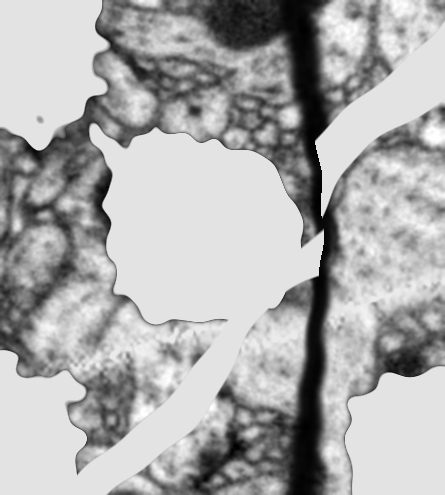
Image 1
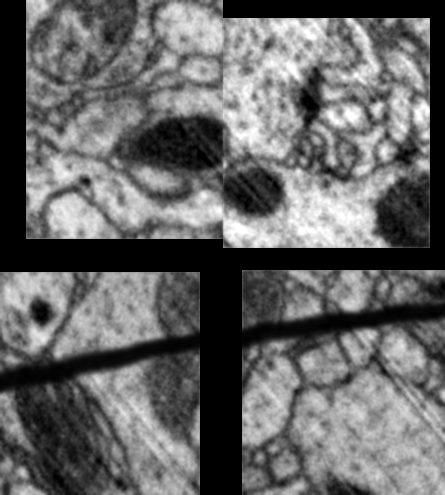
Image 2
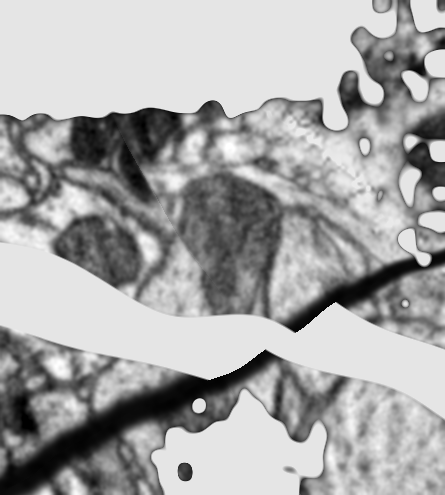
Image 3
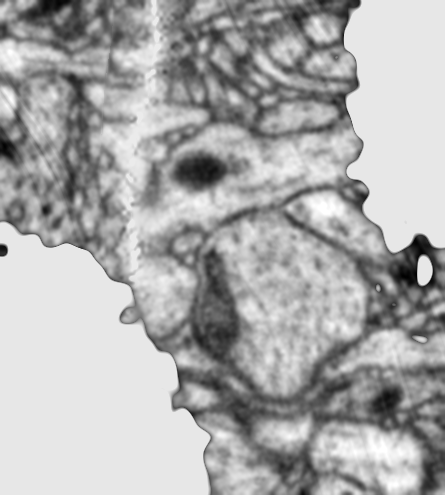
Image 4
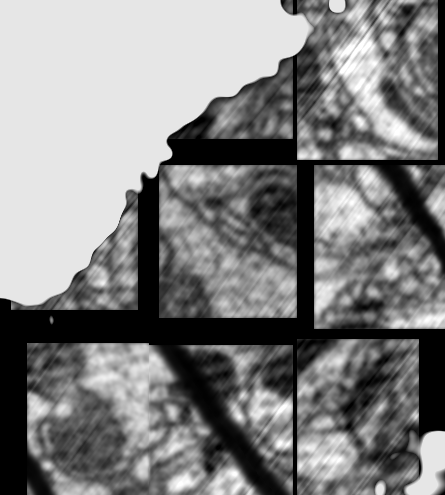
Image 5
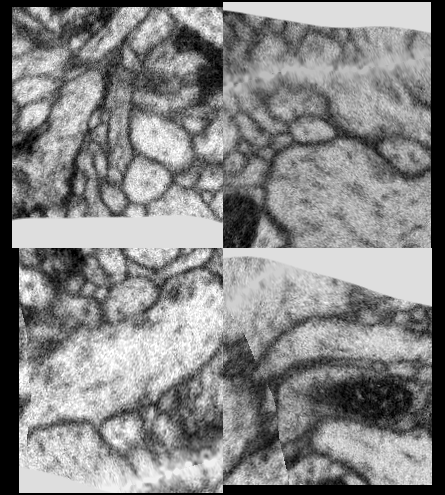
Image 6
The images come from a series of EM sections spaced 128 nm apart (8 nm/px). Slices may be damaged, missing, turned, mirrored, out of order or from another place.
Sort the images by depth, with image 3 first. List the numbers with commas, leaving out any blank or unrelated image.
3, 2, 5, 1, 4, 6

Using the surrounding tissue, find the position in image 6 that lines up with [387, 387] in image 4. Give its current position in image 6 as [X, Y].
[387, 385]

